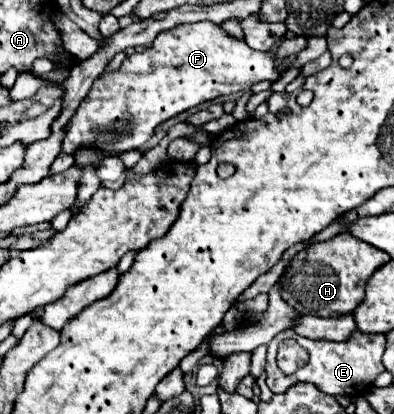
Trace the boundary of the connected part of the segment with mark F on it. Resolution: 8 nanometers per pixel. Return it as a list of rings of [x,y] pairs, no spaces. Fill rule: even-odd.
[[[212,22],[176,26],[156,36],[152,48],[134,52],[124,58],[118,70],[104,72],[94,80],[88,96],[64,126],[60,152],[74,154],[80,148],[100,148],[104,154],[120,154],[136,150],[152,138],[158,124],[202,102],[246,92],[262,80],[274,82],[282,76],[282,68],[294,60],[296,56],[288,56],[280,64],[276,54],[256,52]]]

